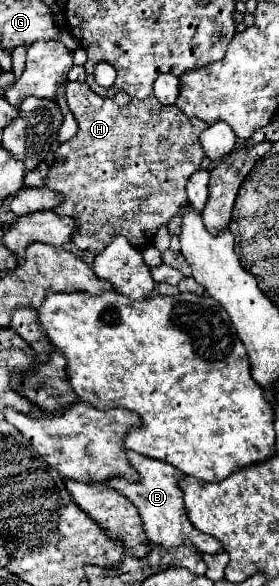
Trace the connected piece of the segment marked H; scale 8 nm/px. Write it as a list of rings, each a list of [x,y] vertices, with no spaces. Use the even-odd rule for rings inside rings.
[[[67,82],[67,106],[73,112],[79,132],[69,142],[61,144],[55,152],[55,160],[45,178],[45,186],[63,194],[63,204],[55,206],[57,214],[65,214],[77,222],[73,242],[81,250],[99,254],[111,236],[125,236],[131,246],[141,248],[151,244],[159,226],[167,224],[171,216],[187,202],[185,184],[189,176],[201,168],[203,150],[199,134],[207,128],[205,122],[185,116],[177,106],[163,106],[155,96],[143,100],[133,98],[129,106],[117,108],[111,98],[97,96],[87,82]]]

